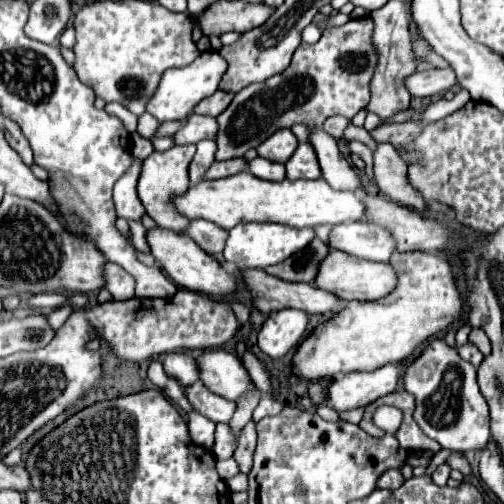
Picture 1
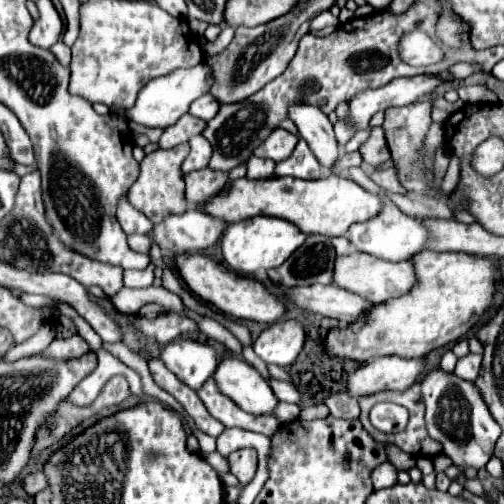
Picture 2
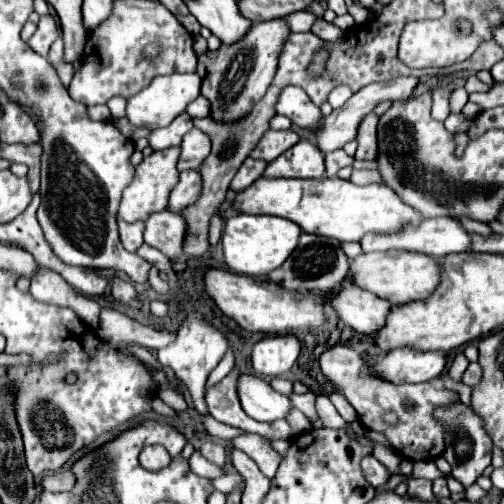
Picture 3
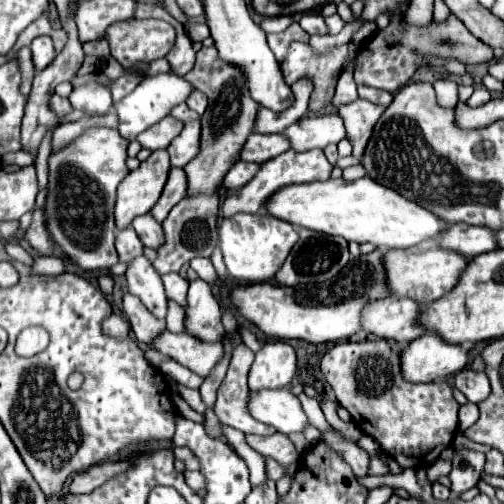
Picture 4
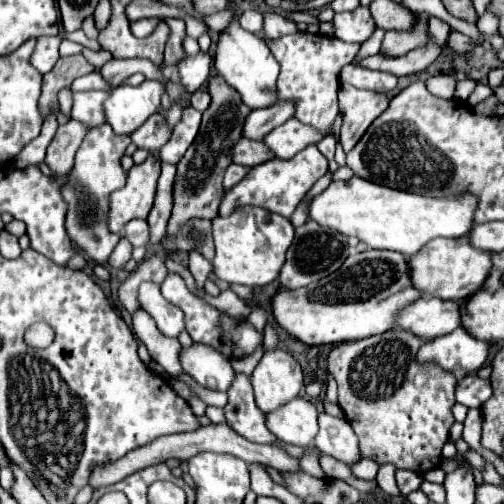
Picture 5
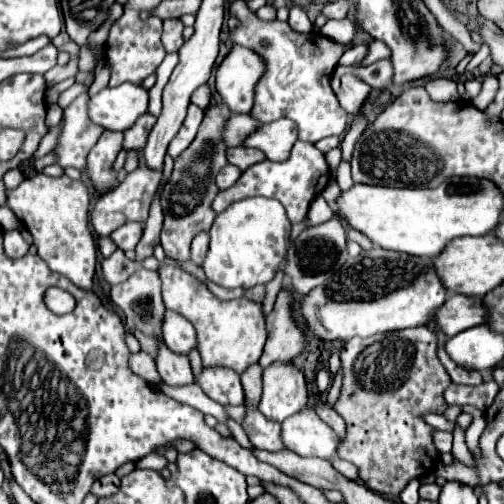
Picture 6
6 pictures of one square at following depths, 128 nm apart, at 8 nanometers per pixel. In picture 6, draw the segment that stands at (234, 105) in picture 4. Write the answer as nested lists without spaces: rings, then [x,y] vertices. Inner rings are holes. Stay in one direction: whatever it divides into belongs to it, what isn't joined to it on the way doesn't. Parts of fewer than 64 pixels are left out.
[[[218,102],[216,106],[208,108],[194,142],[174,160],[174,172],[162,190],[162,208],[166,218],[160,234],[160,244],[168,258],[190,260],[192,238],[198,232],[208,232],[216,218],[216,212],[212,210],[212,200],[220,192],[216,186],[216,174],[228,164],[222,132],[230,114],[232,112],[224,102]]]

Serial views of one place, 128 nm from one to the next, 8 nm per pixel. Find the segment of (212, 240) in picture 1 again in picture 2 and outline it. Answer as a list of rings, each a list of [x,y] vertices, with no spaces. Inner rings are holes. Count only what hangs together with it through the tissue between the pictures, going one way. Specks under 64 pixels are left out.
[[[186,210],[154,226],[154,240],[170,252],[200,252],[214,246],[224,232],[224,224],[200,210]]]

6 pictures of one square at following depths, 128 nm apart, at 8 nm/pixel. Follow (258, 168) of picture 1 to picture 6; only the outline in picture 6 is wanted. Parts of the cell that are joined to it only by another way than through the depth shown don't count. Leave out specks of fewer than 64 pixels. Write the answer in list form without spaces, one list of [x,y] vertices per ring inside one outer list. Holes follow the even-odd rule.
[[[232,164],[224,166],[224,168],[218,172],[218,176],[216,176],[218,188],[220,188],[220,190],[230,188],[230,186],[240,178],[240,176],[242,176],[242,170],[240,170],[240,168],[236,168],[236,166],[232,166]]]

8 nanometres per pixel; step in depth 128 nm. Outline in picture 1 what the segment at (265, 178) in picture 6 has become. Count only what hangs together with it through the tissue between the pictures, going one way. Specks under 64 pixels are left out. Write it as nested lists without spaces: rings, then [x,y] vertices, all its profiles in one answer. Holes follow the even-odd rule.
[[[310,142],[300,144],[296,148],[296,152],[292,154],[292,158],[286,162],[286,178],[288,180],[298,180],[298,178],[306,178],[306,180],[316,180],[320,178],[320,166],[318,166],[318,158],[316,152],[312,148]]]

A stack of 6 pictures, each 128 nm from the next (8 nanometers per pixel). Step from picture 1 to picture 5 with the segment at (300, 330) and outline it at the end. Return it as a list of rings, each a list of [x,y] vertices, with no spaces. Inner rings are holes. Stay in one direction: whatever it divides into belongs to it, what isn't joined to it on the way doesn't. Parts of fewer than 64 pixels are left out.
[[[274,348],[268,350],[254,372],[250,374],[250,382],[254,388],[256,406],[262,412],[270,412],[280,404],[296,398],[304,388],[302,368],[292,358],[290,352]]]

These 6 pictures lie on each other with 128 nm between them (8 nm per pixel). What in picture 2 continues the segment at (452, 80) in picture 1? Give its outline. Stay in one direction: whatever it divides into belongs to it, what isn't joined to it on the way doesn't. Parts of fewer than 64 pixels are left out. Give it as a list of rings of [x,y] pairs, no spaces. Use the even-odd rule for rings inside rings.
[[[412,76],[412,78],[396,78],[382,88],[364,90],[350,102],[350,116],[356,124],[356,130],[366,130],[370,118],[378,110],[386,110],[390,106],[406,106],[416,102],[420,96],[434,92],[442,82],[440,76]]]

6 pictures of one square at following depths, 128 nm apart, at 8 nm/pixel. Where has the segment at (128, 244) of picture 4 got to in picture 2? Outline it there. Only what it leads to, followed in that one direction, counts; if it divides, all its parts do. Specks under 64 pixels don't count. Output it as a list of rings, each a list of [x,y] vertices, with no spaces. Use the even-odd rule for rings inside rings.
[[[126,194],[118,202],[116,218],[118,218],[118,222],[126,234],[134,234],[134,232],[136,234],[148,234],[154,226],[140,210],[132,208],[132,204],[126,200]]]

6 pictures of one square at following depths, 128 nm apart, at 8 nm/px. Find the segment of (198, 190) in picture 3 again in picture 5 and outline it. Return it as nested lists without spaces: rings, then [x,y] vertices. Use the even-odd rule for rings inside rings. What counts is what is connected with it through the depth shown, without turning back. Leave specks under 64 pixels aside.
[[[162,164],[162,174],[160,174],[160,180],[158,180],[156,200],[154,200],[154,206],[152,206],[152,210],[146,218],[148,224],[150,224],[150,246],[148,246],[148,250],[158,246],[158,242],[166,234],[166,224],[168,224],[170,212],[172,212],[174,176],[176,176],[176,166]]]

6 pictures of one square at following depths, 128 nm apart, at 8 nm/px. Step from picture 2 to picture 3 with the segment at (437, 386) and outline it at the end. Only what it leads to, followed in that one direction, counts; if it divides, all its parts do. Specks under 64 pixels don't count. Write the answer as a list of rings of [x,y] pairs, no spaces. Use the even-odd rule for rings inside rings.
[[[456,400],[456,404],[436,408],[434,416],[436,416],[436,422],[440,422],[444,426],[446,450],[442,456],[452,466],[452,476],[458,482],[462,482],[464,486],[470,486],[490,466],[490,460],[492,460],[494,444],[492,444],[492,438],[488,436],[488,432],[484,430],[484,420],[472,410],[472,406],[466,406],[460,400]]]

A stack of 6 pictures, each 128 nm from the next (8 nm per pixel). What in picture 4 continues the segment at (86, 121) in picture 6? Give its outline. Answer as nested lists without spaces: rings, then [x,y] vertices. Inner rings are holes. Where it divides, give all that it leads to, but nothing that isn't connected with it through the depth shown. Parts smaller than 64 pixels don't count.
[[[90,80],[72,90],[70,104],[76,110],[88,112],[88,114],[108,114],[112,108],[110,88],[100,84],[98,80]]]

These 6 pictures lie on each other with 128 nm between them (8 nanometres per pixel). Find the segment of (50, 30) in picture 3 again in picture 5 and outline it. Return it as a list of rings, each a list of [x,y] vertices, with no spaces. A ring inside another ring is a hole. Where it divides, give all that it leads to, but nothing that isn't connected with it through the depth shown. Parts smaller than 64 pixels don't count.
[[[40,36],[36,38],[36,48],[34,54],[30,58],[32,66],[40,72],[46,74],[54,68],[54,64],[58,62],[58,46],[60,46],[60,38],[58,36]]]

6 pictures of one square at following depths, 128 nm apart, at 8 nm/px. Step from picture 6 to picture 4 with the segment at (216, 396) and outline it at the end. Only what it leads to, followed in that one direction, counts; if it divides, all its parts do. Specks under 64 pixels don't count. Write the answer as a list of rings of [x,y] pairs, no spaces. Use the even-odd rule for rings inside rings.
[[[164,330],[156,336],[152,342],[154,348],[170,358],[174,358],[178,364],[190,368],[198,376],[208,376],[210,370],[216,366],[216,362],[222,358],[222,344],[208,344],[202,340],[196,340],[188,334],[174,334],[170,330]]]

